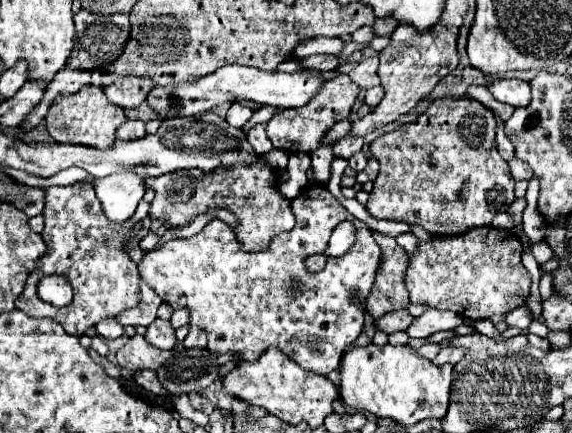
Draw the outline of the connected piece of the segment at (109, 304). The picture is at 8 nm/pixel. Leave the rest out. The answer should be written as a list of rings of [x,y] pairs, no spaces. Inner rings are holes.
[[[88,182],[50,186],[46,190],[42,214],[46,220],[42,238],[48,252],[46,258],[38,262],[38,270],[30,274],[22,298],[16,300],[18,310],[32,318],[52,318],[70,334],[82,336],[100,320],[118,318],[122,312],[140,304],[140,274],[136,262],[128,256],[128,244],[136,242],[138,236],[134,218],[128,218],[126,222],[110,222],[96,198],[92,184]],[[50,274],[62,274],[74,290],[74,300],[64,308],[56,308],[38,296],[38,282],[42,276]]]

